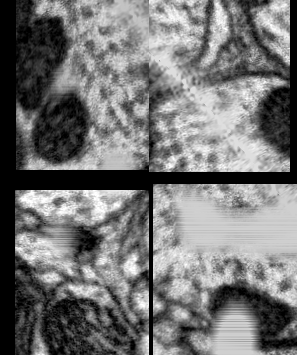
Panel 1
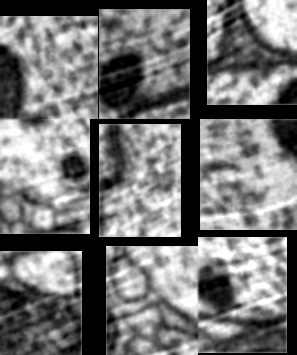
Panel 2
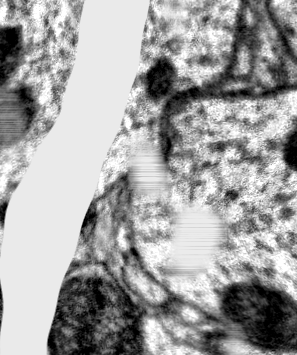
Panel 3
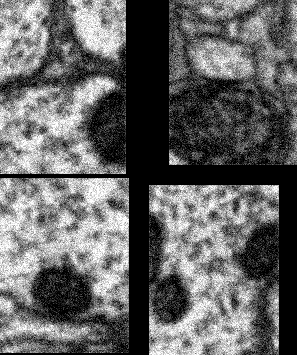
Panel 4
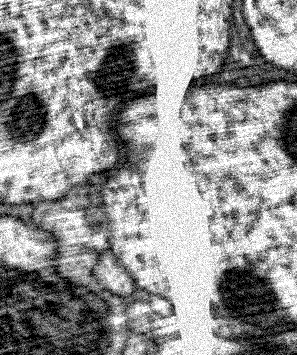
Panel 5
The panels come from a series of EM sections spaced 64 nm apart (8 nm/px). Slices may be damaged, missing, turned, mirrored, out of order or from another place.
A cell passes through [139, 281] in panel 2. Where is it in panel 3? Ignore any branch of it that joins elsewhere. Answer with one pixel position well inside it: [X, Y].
[137, 279]

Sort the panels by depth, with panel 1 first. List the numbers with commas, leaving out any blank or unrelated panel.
1, 3, 5, 4, 2

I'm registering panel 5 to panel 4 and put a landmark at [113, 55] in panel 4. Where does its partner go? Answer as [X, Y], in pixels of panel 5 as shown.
[295, 66]

